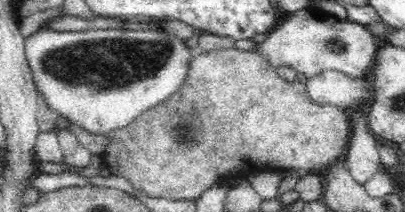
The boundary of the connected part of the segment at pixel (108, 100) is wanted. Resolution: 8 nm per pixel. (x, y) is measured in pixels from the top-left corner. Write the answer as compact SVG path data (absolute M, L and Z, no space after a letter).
M50 27L40 28L31 35L25 43L25 52L36 90L43 96L45 104L57 112L66 124L75 124L85 132L99 136L107 128L129 126L139 113L177 92L191 70L195 54L186 46L184 38L169 36L165 32L133 32L127 29L55 31Z

